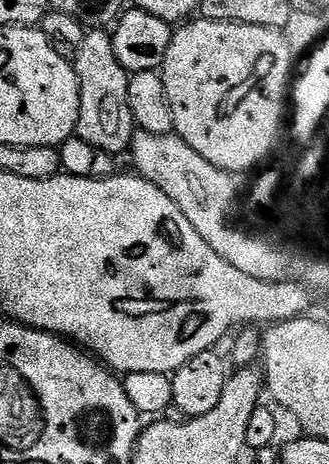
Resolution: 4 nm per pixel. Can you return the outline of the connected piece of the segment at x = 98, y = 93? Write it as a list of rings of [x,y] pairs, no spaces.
[[[105,29],[86,30],[83,45],[71,59],[77,80],[79,81],[79,121],[76,138],[87,141],[96,151],[102,151],[114,157],[128,152],[133,145],[135,124],[131,117],[131,105],[127,105],[127,85],[130,72],[119,65],[115,57],[115,45],[112,34]]]

